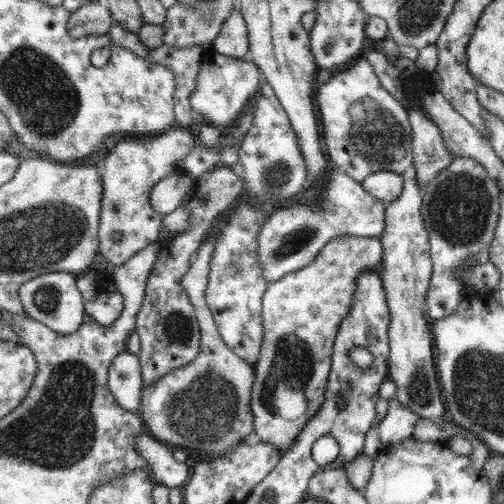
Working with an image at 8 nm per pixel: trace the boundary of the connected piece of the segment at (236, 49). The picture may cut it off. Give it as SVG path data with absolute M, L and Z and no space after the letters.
M234 7L232 14L222 23L212 48L226 56L243 58L248 52L248 27L242 13Z

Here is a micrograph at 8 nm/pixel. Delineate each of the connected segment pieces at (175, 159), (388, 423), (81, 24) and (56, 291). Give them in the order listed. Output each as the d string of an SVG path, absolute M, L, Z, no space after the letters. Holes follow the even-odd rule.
M172 126L162 135L138 140L116 140L104 159L97 164L102 186L98 225L99 252L108 262L122 266L138 251L159 240L158 234L165 215L151 206L150 192L164 178L185 175L181 165L196 146L196 133L191 129ZM113 232L120 232L122 238L114 242Z
M396 397L389 399L388 414L379 424L378 436L384 446L397 444L405 438L415 436L421 417L411 412Z
M98 1L89 2L71 13L67 30L74 39L86 35L104 35L109 32L114 22L108 8Z
M59 271L42 274L33 280L28 280L18 288L18 298L22 303L24 313L58 334L76 332L84 322L85 300L77 288L76 276L71 273Z

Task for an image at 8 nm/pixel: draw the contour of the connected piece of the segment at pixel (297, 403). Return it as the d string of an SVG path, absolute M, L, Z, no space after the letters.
M338 235L302 270L288 274L267 286L262 298L264 338L260 356L254 367L255 379L250 396L250 411L254 414L254 430L261 441L282 451L290 448L302 428L312 420L322 406L326 382L331 370L331 356L339 324L348 316L359 277L363 273L381 274L382 241L379 237Z

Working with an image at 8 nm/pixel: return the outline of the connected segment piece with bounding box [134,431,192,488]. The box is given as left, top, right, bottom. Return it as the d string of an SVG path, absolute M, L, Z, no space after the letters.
M147 431L142 432L135 441L134 447L138 447L138 453L148 461L146 468L152 471L152 479L157 484L182 487L192 474L192 464L178 462L173 453L154 439Z

